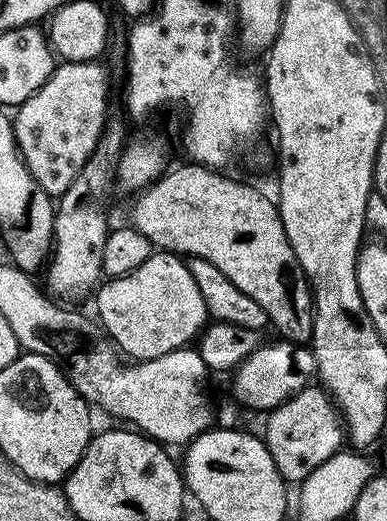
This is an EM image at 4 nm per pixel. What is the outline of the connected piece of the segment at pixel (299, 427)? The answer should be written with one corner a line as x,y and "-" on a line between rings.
320,385
303,387
297,395
267,412
266,419
264,444
270,449
270,457
274,457
274,465
278,465
278,473
292,485
303,483
322,461
330,461
346,443
346,428
336,400

